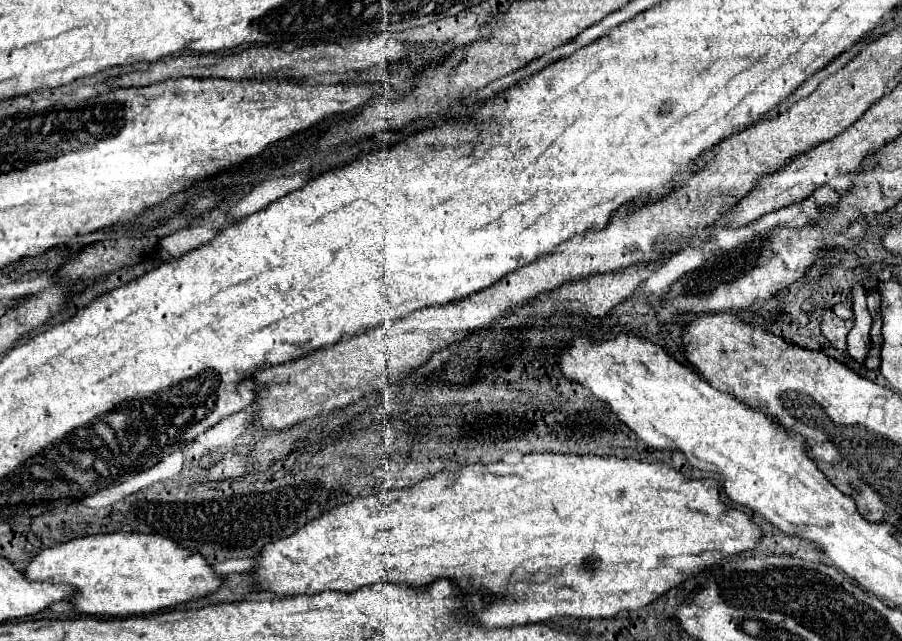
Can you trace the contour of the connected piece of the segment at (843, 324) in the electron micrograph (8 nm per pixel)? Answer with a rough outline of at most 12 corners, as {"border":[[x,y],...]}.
{"border":[[823,308],[821,334],[847,354],[847,334],[853,320],[841,320]]}

